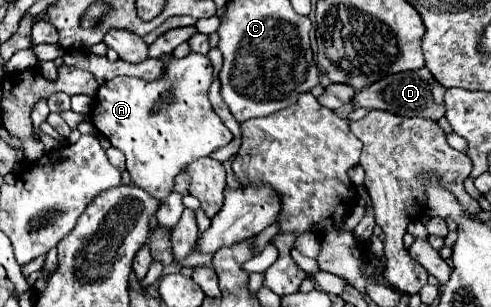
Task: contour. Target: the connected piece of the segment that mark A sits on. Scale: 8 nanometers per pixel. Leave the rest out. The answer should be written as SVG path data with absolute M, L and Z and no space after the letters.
M189 53L187 57L163 55L163 75L155 81L145 81L139 77L115 77L99 87L95 95L95 107L91 111L95 127L127 157L127 171L131 173L133 185L145 189L155 199L165 201L171 193L173 179L187 167L191 161L211 155L217 149L225 147L233 135L223 125L221 117L215 113L209 101L209 87L213 83L213 65L207 55Z

